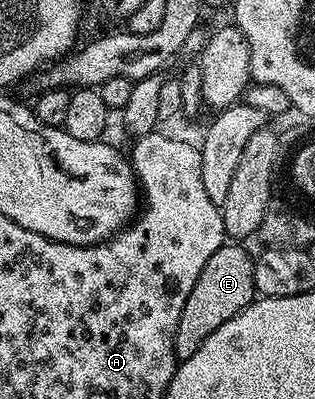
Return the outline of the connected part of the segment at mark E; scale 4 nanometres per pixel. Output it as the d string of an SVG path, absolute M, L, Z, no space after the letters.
M238 242L223 244L216 254L212 254L212 258L208 258L204 270L200 270L200 278L196 278L196 286L192 286L192 294L188 294L184 310L180 310L180 322L176 322L174 355L179 361L192 358L208 334L220 330L224 322L236 318L236 314L254 303L254 256L246 253L242 247Z

